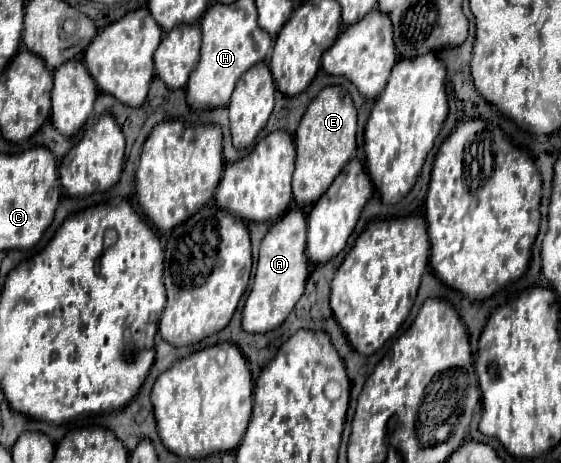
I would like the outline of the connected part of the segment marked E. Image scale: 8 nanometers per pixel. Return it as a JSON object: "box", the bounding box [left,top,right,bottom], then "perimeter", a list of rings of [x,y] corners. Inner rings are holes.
{"box":[293,86,357,206],"perimeter":[[[329,86],[317,94],[301,118],[295,132],[297,164],[293,174],[293,196],[297,206],[315,204],[339,176],[343,166],[353,158],[355,152],[355,130],[357,112],[351,96],[341,86]]]}

